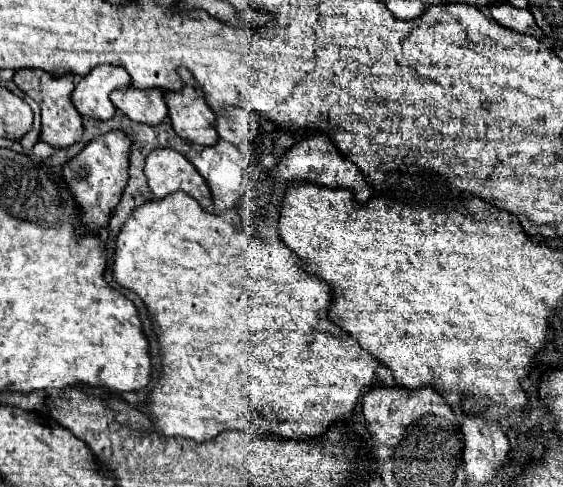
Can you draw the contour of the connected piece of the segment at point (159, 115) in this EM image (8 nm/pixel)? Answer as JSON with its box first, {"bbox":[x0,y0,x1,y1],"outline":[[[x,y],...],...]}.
{"bbox":[111,88,167,126],"outline":[[[149,88],[149,90],[115,90],[111,94],[113,104],[133,118],[133,122],[143,122],[149,126],[157,126],[167,118],[167,106],[163,102],[163,90],[161,88]]]}

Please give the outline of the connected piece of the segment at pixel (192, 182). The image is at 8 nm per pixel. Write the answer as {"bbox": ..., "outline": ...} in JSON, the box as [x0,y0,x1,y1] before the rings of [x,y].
{"bbox":[145,148,211,210],"outline":[[[157,148],[147,156],[145,176],[155,198],[165,198],[177,190],[193,196],[203,210],[211,210],[211,190],[195,166],[177,150]]]}

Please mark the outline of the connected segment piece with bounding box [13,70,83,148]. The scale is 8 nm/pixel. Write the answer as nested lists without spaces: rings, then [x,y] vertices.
[[[15,70],[13,82],[41,106],[41,134],[39,134],[41,142],[47,142],[53,148],[69,148],[77,140],[81,140],[83,134],[81,116],[69,100],[75,88],[75,80],[71,74],[55,78],[43,70]]]

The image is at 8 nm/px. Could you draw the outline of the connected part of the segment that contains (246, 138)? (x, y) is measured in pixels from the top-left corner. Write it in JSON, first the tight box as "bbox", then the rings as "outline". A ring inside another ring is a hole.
{"bbox":[217,108,261,146],"outline":[[[229,108],[227,112],[231,114],[229,118],[217,116],[219,138],[239,146],[239,144],[253,142],[261,134],[259,116],[255,112],[249,112],[243,108]]]}

